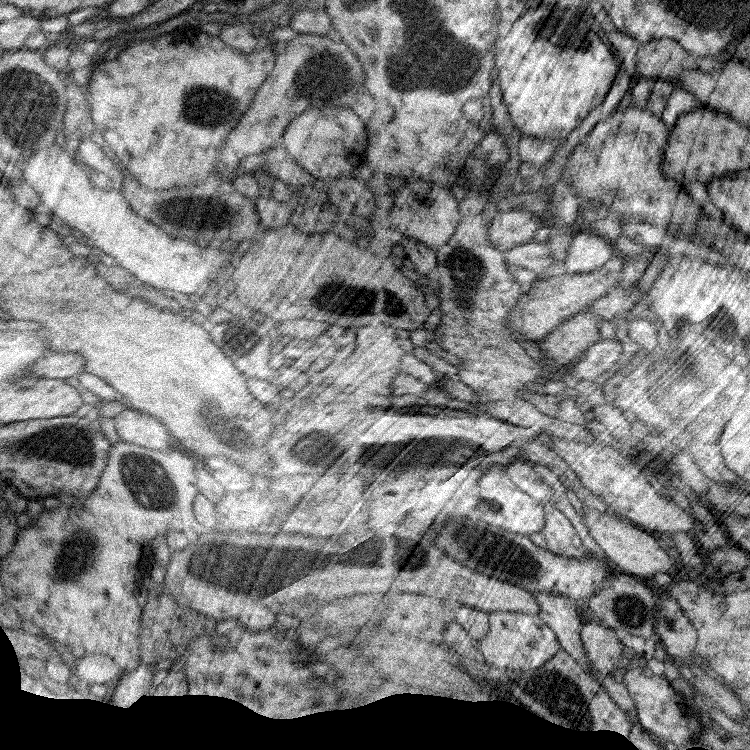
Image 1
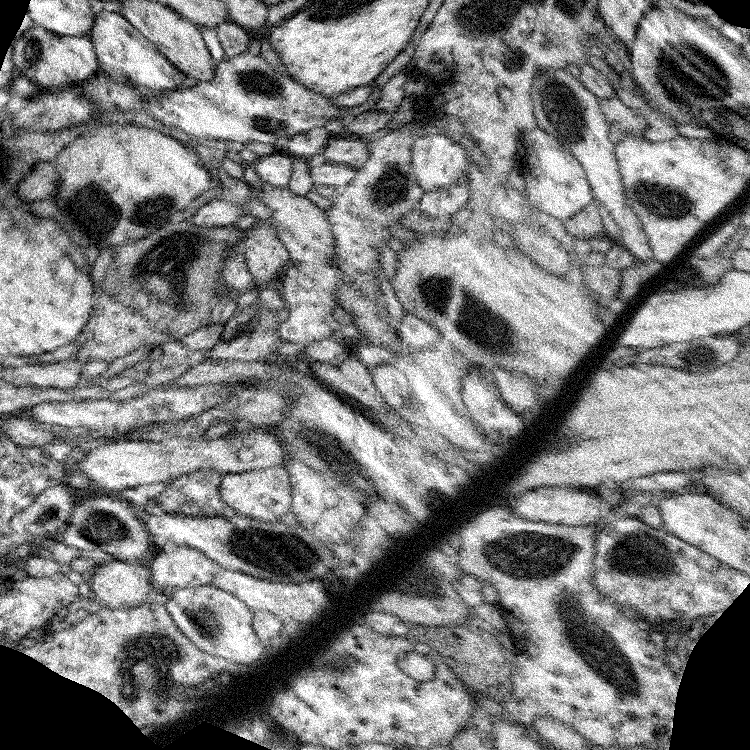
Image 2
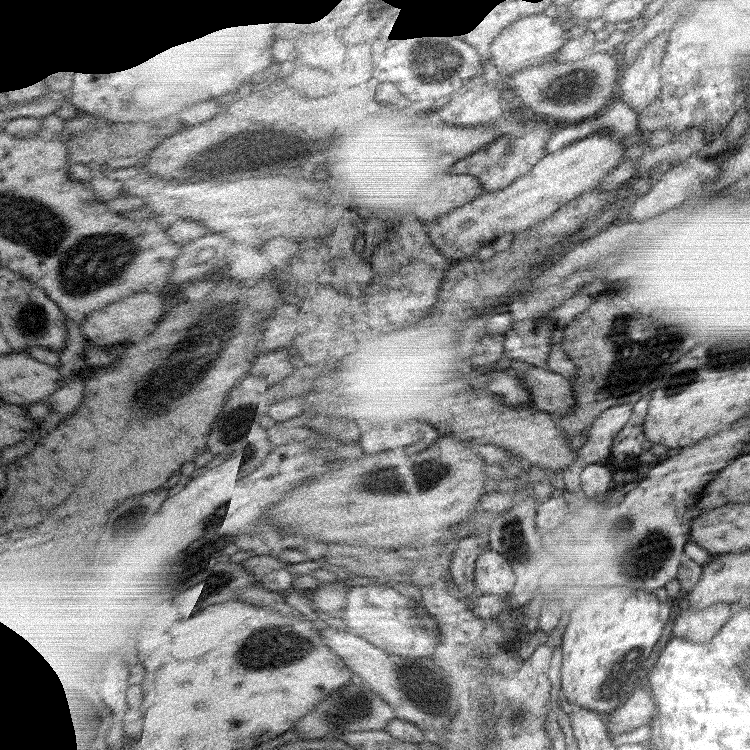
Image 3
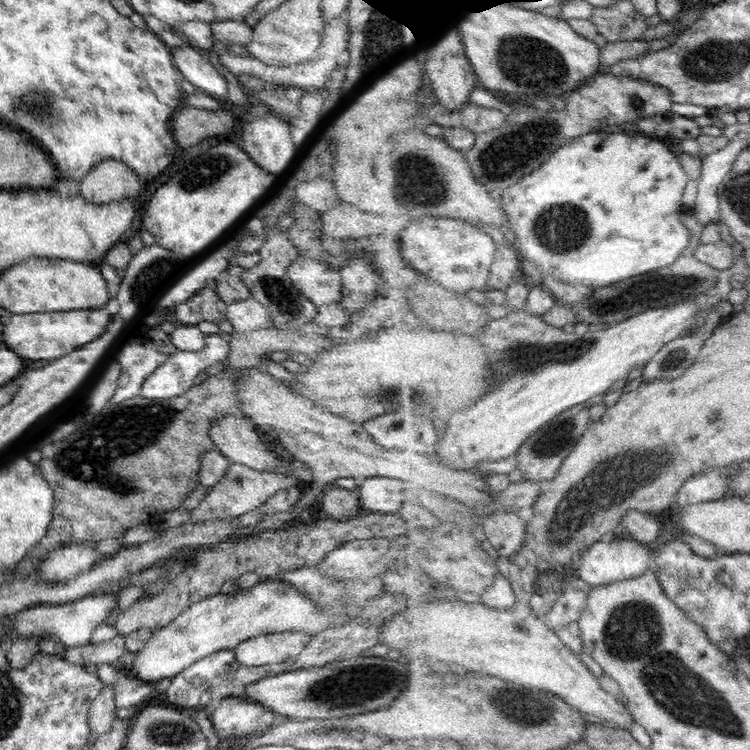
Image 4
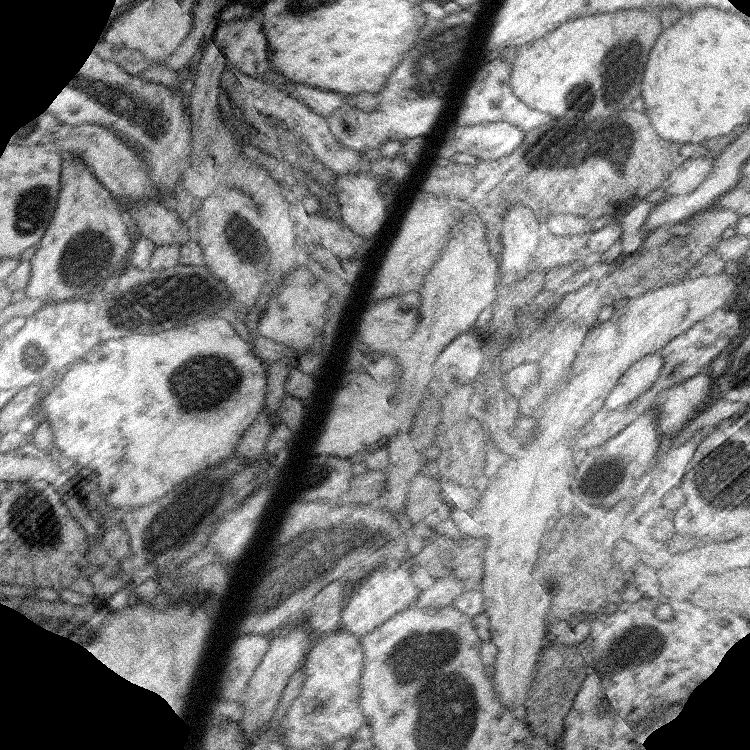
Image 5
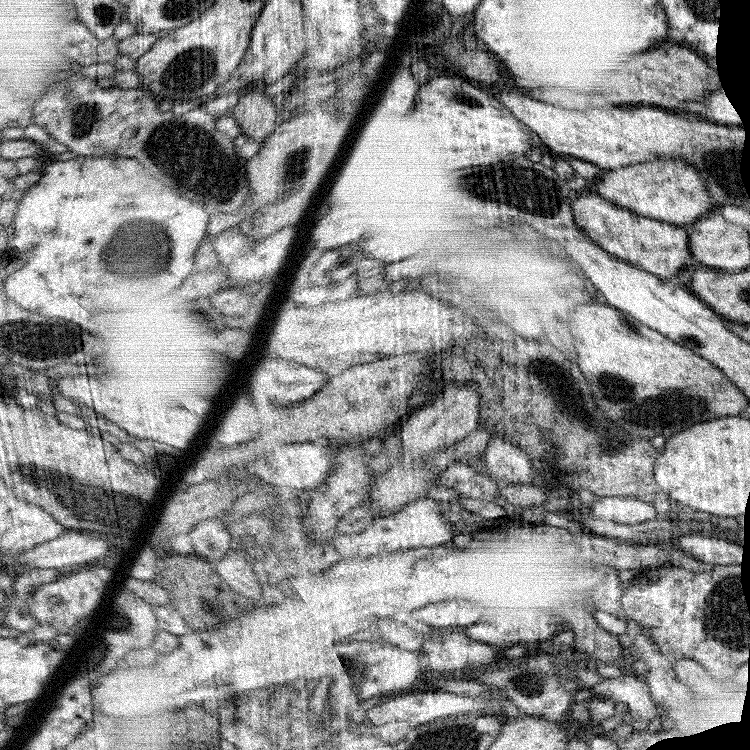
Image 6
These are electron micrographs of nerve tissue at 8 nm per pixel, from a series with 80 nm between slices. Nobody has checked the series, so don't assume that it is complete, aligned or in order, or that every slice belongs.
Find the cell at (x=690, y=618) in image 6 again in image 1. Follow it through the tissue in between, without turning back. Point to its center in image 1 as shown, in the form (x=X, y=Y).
(x=738, y=631)

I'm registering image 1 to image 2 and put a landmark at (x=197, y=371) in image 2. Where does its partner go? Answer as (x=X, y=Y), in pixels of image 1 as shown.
(x=601, y=445)

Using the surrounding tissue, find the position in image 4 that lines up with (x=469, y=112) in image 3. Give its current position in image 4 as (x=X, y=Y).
(x=239, y=724)

